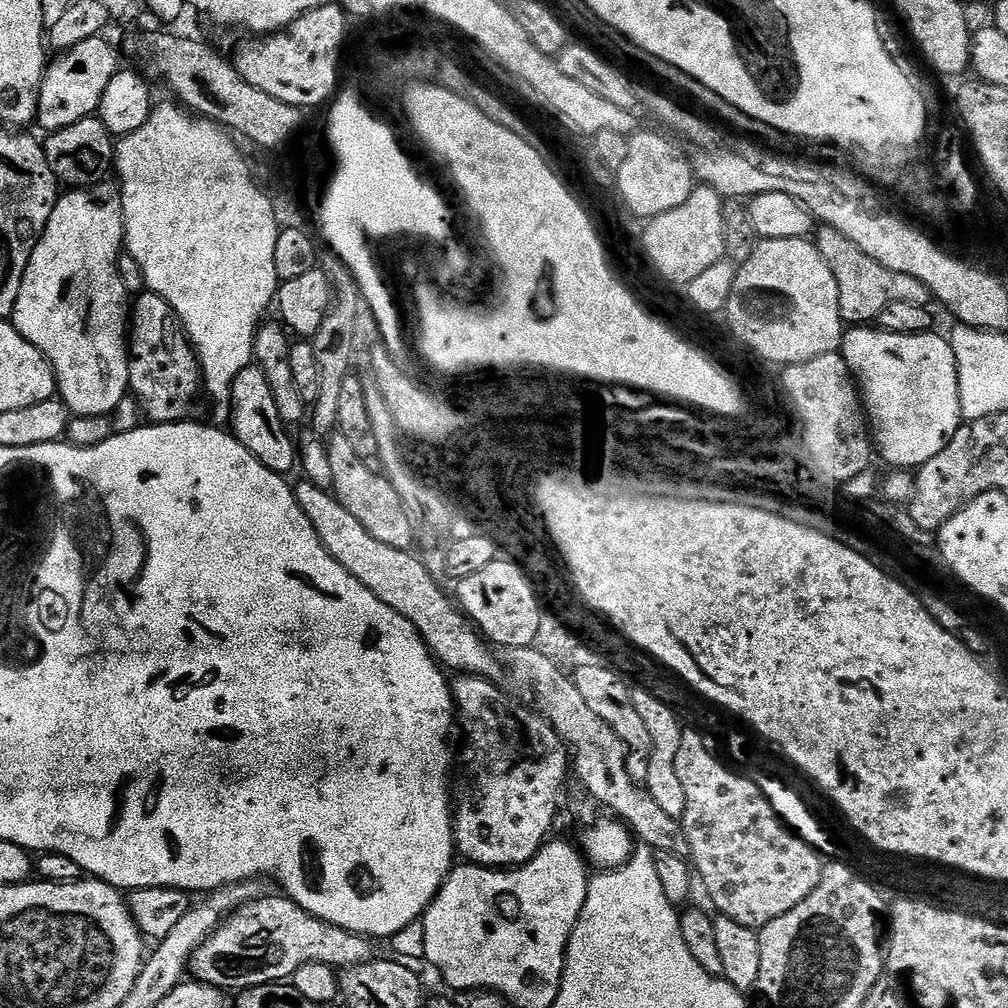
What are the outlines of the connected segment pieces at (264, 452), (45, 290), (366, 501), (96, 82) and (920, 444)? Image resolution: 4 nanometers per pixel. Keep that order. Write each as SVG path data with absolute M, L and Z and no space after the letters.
M249 366L234 378L232 383L232 403L230 405L230 431L237 442L246 446L262 466L271 472L288 474L292 467L298 464L297 445L293 437L288 437L289 429L279 417L278 409L274 404L274 397L266 376L260 367Z
M101 182L90 186L89 188L74 188L68 191L65 191L63 195L57 199L54 210L50 214L50 222L46 222L46 230L40 236L39 242L34 246L34 250L30 254L30 262L26 266L26 274L22 278L22 286L18 290L18 302L14 306L10 317L10 323L15 326L16 329L22 334L22 338L26 338L26 342L30 342L37 348L43 356L48 359L48 365L52 368L52 373L56 376L56 390L59 396L59 399L64 401L65 406L68 408L69 413L72 416L106 416L110 417L112 412L115 410L115 407L118 406L118 402L121 402L122 398L126 395L129 395L130 389L128 386L128 334L130 331L130 295L124 289L124 280L120 277L120 268L116 263L120 260L120 252L122 256L122 249L124 248L124 211L122 210L122 202L120 201L120 190L115 183L108 184L109 182Z
M339 434L333 435L332 438L332 441L327 441L326 447L333 474L331 491L336 501L346 506L346 510L350 510L350 514L354 514L354 518L358 518L358 522L362 522L365 530L374 534L374 538L378 538L378 542L386 542L386 546L395 548L411 549L412 539L415 536L417 539L418 532L412 529L413 517L408 509L404 508L402 499L399 498L388 477L368 470L361 459L354 454L353 447L346 438Z
M103 35L86 38L86 42L78 42L78 46L61 51L60 56L51 61L44 70L44 80L40 84L40 97L36 107L35 123L51 134L66 126L74 126L82 118L93 115L102 102L102 94L106 94L106 86L110 86L110 78L118 71L116 52L104 41Z
M852 326L844 334L842 355L852 372L853 380L858 385L866 419L870 425L870 435L874 441L875 451L878 453L879 459L881 456L886 463L893 464L891 467L896 470L916 470L919 469L921 464L930 462L930 458L934 458L934 454L938 454L938 450L942 450L942 446L946 446L946 442L950 442L950 438L960 429L962 423L960 415L960 387L958 386L958 370L956 369L954 350L945 337L943 340L942 337L935 336L934 333L935 331L929 330L922 334L894 334L893 332L885 332L876 326Z

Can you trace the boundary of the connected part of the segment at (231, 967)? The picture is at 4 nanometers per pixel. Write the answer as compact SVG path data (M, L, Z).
M283 894L276 896L261 895L259 900L252 900L249 904L243 904L236 909L231 916L226 916L224 922L214 929L211 936L194 950L190 961L190 976L193 981L209 984L221 990L236 988L257 988L263 984L278 984L287 981L298 970L298 966L307 964L325 964L337 970L343 970L350 966L365 964L373 959L373 941L362 934L354 934L350 930L342 930L342 926L334 926L330 922L322 922L314 918L302 906L298 906L293 900Z

